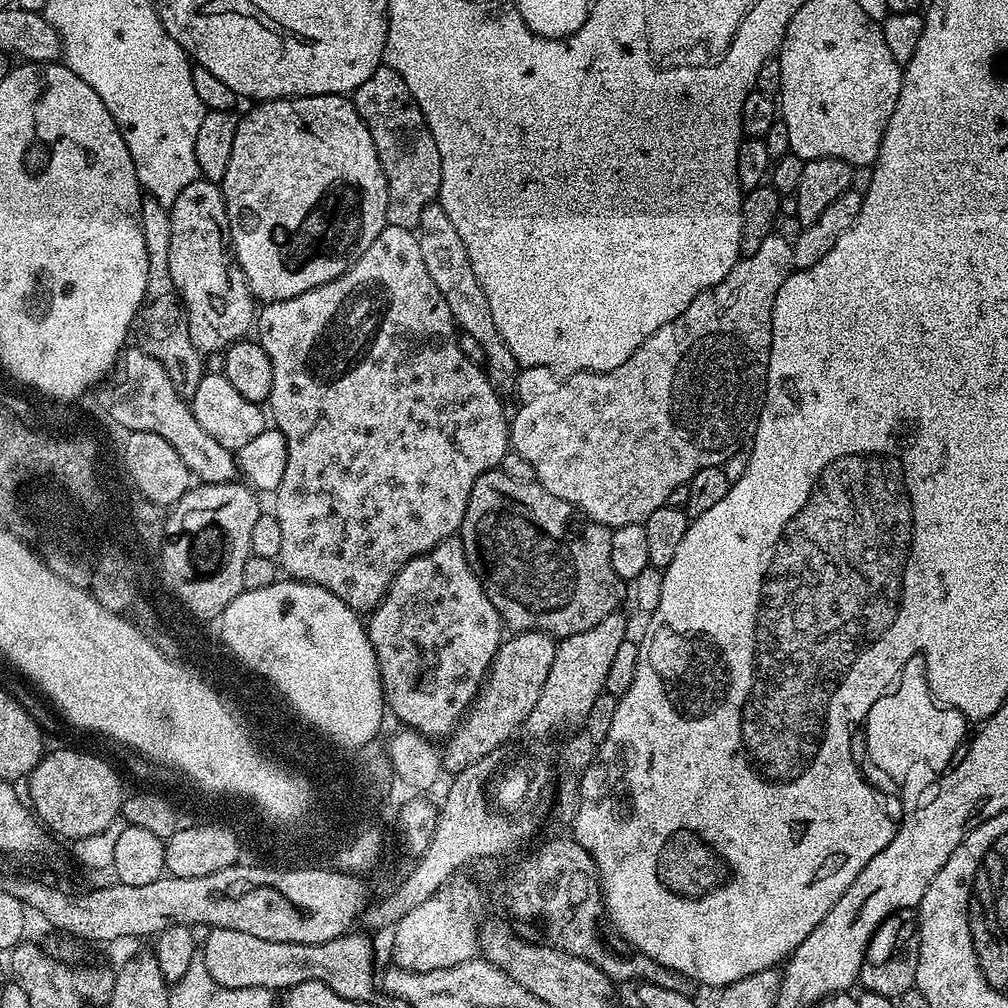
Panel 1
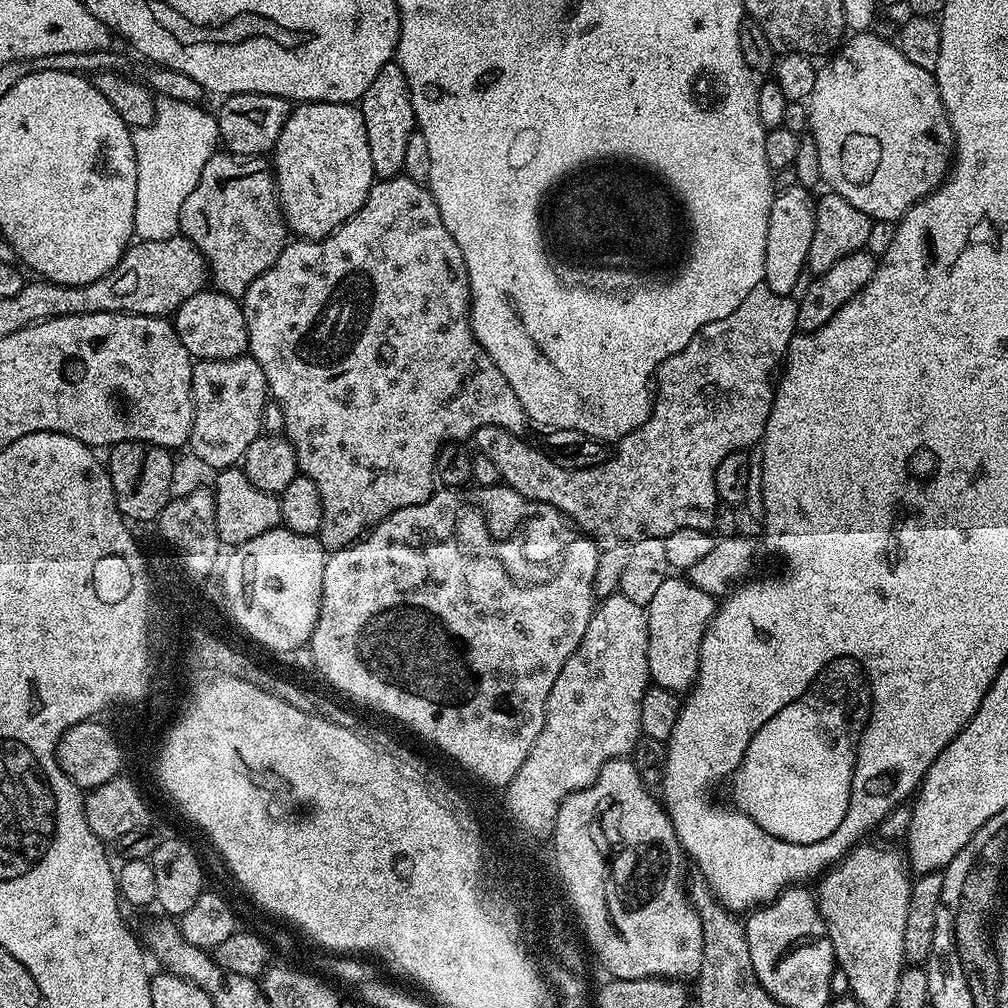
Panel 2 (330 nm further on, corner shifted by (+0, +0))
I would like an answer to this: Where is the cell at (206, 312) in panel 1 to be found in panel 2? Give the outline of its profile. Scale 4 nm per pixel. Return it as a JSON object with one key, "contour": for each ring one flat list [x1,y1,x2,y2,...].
{"contour":[[227,150,217,151,210,162,202,166,202,178,198,178,198,186,190,190,190,198,182,202,180,232,203,254,204,261,208,263,211,287,228,296,243,297,250,282,274,266,278,254,282,254,290,240,288,225,280,212,280,198,276,194,276,177,271,163,263,156,233,156]]}

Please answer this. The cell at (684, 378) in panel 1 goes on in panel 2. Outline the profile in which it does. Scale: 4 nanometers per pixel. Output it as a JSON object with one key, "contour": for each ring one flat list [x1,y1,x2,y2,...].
{"contour":[[761,286,742,298,742,306,738,306,734,314,726,314,726,318,702,326,685,348,666,358,657,368,652,412,634,431,623,436,608,459,598,466,563,468,546,459,539,447,531,448,517,433,498,426,482,426,477,430,475,451,494,461,500,479,507,487,558,509,585,536,597,542,663,538,683,528,712,530,718,509,714,486,718,462,722,462,726,454,751,449,751,444,759,445,763,441,772,409,774,373,785,359,788,343,798,332,797,307,797,301,791,295,776,294]]}

